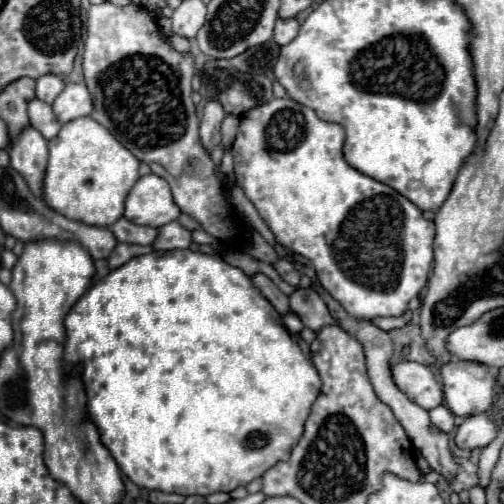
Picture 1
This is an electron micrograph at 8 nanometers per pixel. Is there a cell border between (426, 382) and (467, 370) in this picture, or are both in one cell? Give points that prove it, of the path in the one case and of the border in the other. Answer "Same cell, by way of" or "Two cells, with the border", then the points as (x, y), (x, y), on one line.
Two cells, with the border (437, 373), (440, 382), (443, 386), (444, 403)

